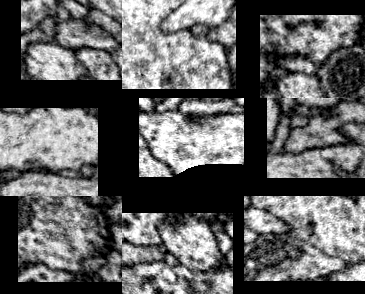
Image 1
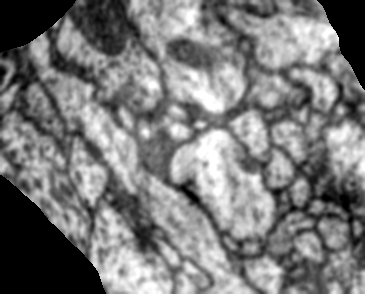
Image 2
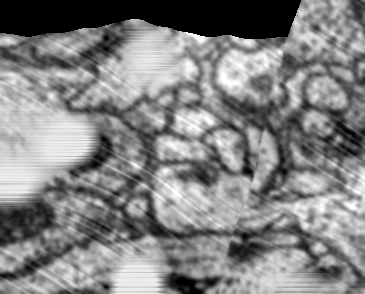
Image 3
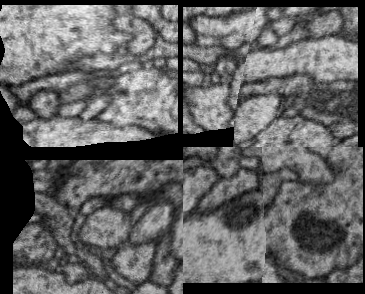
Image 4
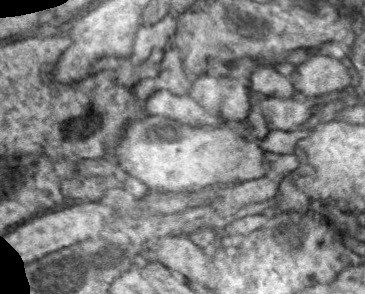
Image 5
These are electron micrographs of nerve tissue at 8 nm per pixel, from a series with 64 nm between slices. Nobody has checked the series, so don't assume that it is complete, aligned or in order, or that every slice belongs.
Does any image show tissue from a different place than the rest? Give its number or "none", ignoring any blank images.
none

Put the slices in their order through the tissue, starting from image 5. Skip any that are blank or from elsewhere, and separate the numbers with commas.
5, 4, 3, 2, 1

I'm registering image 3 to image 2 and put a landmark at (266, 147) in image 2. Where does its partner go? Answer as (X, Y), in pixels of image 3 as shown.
(202, 143)

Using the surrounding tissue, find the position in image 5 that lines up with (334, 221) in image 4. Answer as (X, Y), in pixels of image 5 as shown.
(67, 117)

